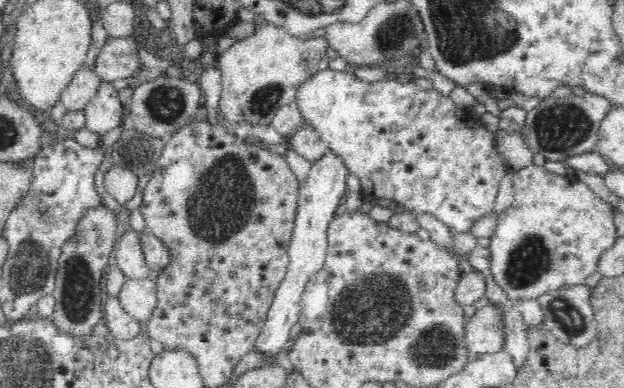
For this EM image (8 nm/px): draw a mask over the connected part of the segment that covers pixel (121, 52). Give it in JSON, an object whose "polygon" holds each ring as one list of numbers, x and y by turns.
{"polygon":[[113,37,107,41,96,60,96,75,102,82,114,82,143,70,137,43,131,37]]}

